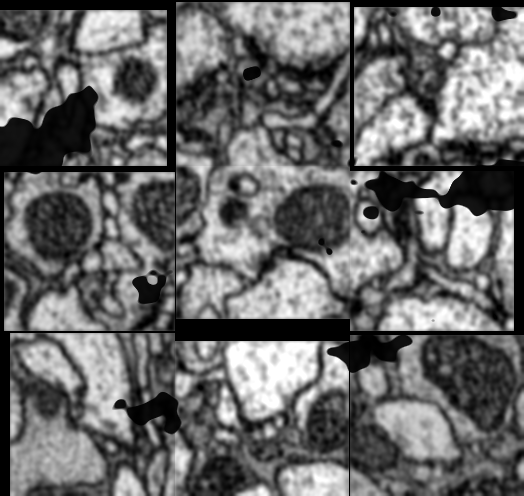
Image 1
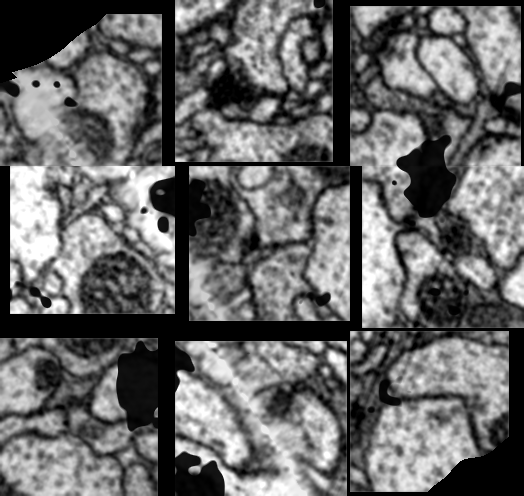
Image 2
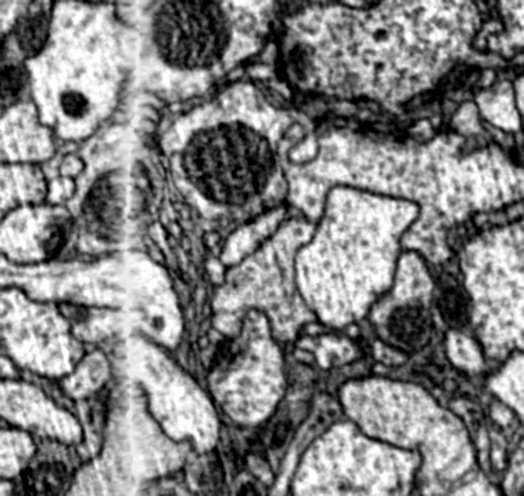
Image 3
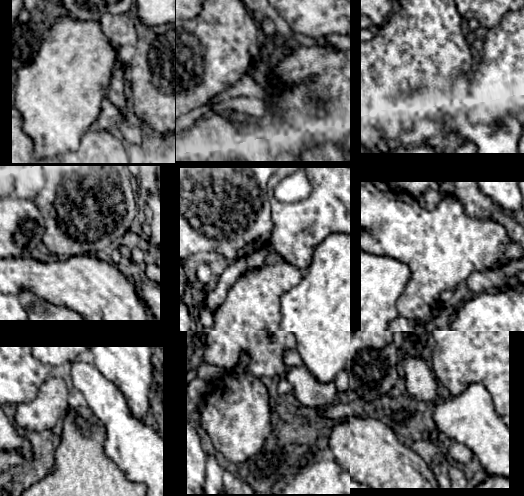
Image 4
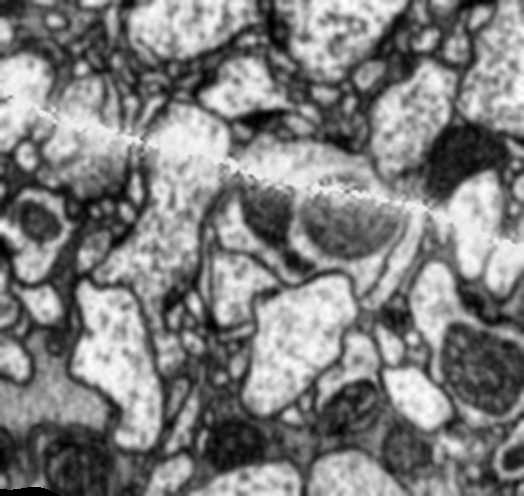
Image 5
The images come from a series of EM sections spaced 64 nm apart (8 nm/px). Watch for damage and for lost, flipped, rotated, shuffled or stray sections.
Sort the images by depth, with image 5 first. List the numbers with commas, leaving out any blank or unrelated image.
5, 1, 2, 4, 3

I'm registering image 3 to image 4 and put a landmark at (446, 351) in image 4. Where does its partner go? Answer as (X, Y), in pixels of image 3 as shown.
(483, 311)

